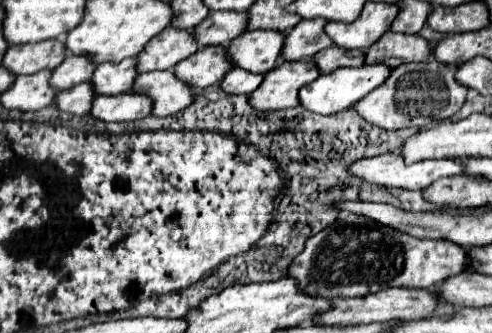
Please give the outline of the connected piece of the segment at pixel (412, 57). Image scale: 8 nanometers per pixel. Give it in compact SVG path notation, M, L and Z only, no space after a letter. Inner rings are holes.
M384 34L374 46L366 50L366 64L388 64L396 68L402 62L424 62L432 56L432 42L414 34Z

